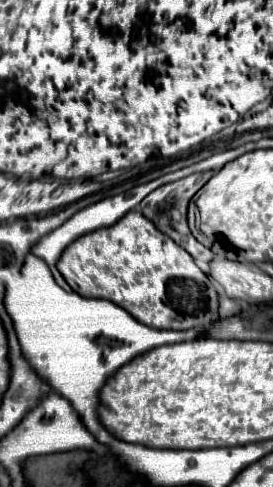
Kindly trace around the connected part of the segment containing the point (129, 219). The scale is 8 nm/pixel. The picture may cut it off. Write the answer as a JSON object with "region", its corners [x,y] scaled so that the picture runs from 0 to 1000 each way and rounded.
{"region":[[[476,433],[418,462],[286,487],[212,532],[212,556],[286,606],[410,618],[564,676],[681,680],[755,671],[799,651],[784,585],[696,524],[593,483],[513,433]]]}

